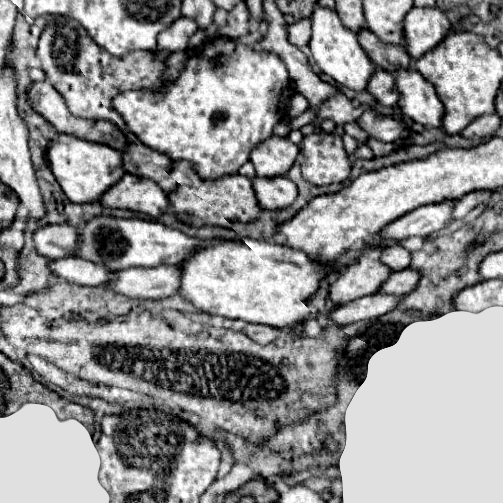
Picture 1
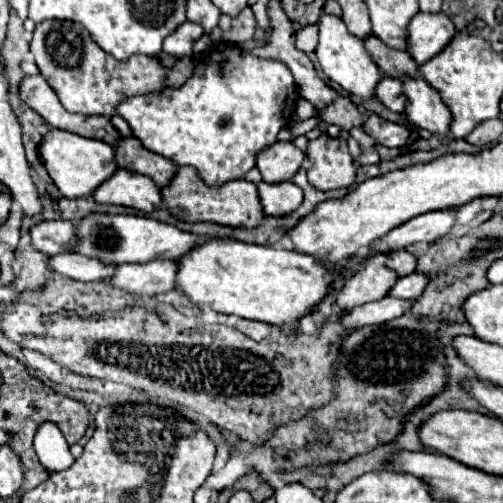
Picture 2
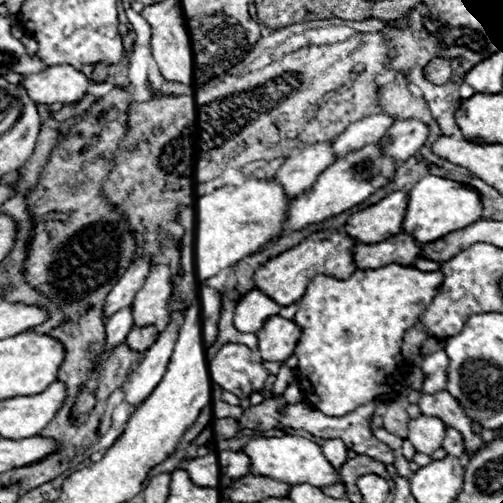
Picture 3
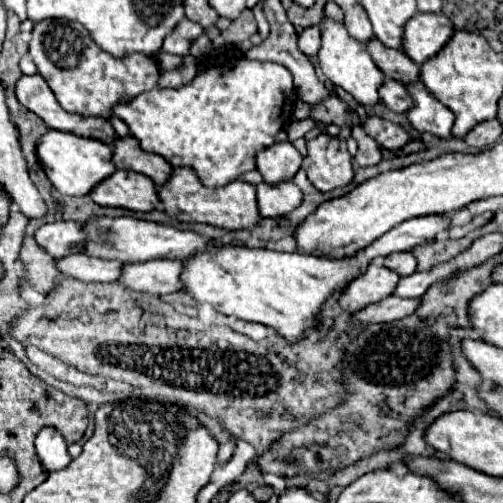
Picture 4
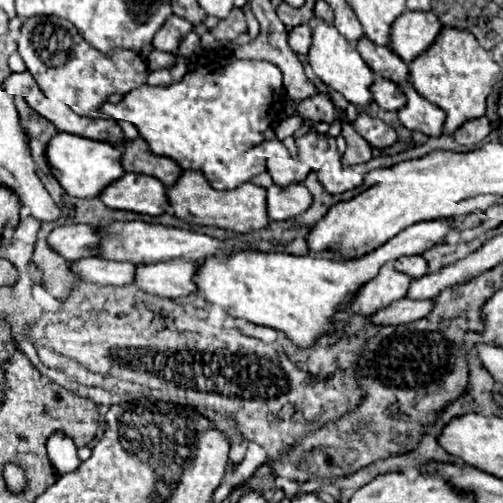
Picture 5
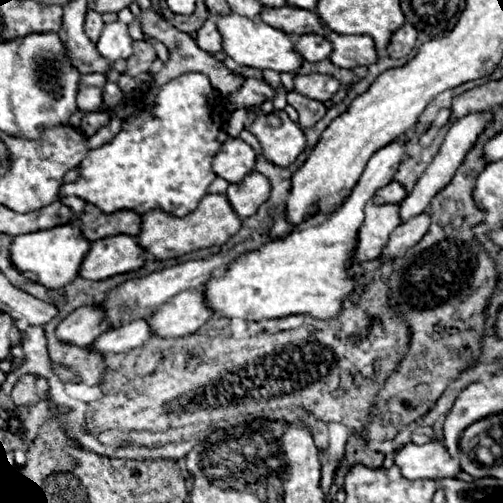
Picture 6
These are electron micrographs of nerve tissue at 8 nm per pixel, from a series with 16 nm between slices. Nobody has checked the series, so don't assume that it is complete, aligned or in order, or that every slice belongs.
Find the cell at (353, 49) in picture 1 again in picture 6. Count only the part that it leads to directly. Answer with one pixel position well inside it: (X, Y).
(253, 43)

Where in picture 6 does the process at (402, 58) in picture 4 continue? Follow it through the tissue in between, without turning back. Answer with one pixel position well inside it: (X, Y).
(288, 19)

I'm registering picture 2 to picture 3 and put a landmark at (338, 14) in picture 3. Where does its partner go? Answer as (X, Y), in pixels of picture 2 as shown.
(26, 374)

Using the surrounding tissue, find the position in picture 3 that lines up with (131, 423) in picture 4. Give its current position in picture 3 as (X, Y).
(225, 44)

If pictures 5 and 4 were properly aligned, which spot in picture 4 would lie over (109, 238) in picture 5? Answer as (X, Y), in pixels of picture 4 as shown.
(98, 236)

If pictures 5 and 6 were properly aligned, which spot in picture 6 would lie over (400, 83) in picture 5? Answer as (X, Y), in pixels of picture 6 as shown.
(317, 30)

